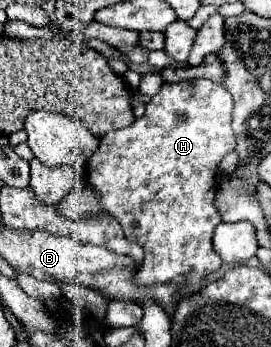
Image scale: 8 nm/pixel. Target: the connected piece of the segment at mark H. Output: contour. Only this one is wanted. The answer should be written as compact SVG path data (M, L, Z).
M195 79L191 83L165 83L163 89L149 101L145 115L135 119L127 129L107 133L97 151L91 155L87 181L99 193L103 207L121 223L125 237L143 247L143 265L137 271L139 285L169 283L175 275L189 277L191 285L185 293L199 293L207 275L215 273L223 261L213 253L213 229L221 217L213 205L215 175L219 161L235 149L235 133L231 129L233 97L223 87L209 79Z

